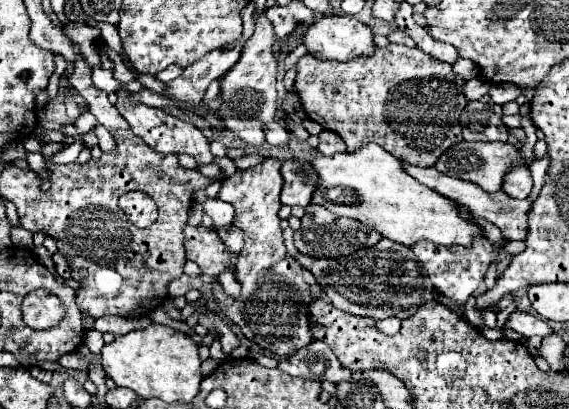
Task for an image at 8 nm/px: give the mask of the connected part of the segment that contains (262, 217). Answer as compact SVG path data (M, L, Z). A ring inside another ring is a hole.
M265 158L261 164L223 180L217 198L235 206L237 216L233 224L245 232L245 246L239 252L235 270L237 282L243 286L243 290L239 300L233 300L225 296L219 282L215 282L213 296L219 302L219 308L243 330L249 340L261 348L271 350L273 354L291 356L295 350L307 346L313 340L313 334L309 332L307 304L319 298L321 286L309 270L289 256L281 238L281 220L277 216L281 208L279 194L283 188L283 178L279 174L281 164L283 162L277 158Z

